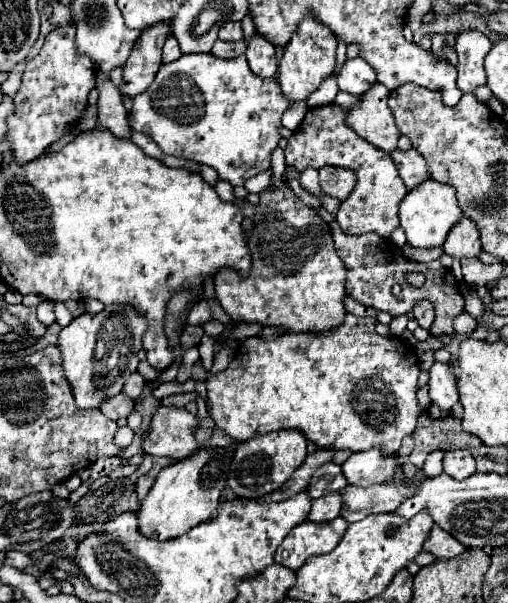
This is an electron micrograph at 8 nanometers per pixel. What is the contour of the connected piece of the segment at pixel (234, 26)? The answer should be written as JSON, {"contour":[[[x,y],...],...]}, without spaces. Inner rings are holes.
{"contour":[[[228,21],[220,27],[220,35],[218,35],[222,41],[240,41],[244,39],[244,33],[242,33],[242,25],[238,21]]]}

